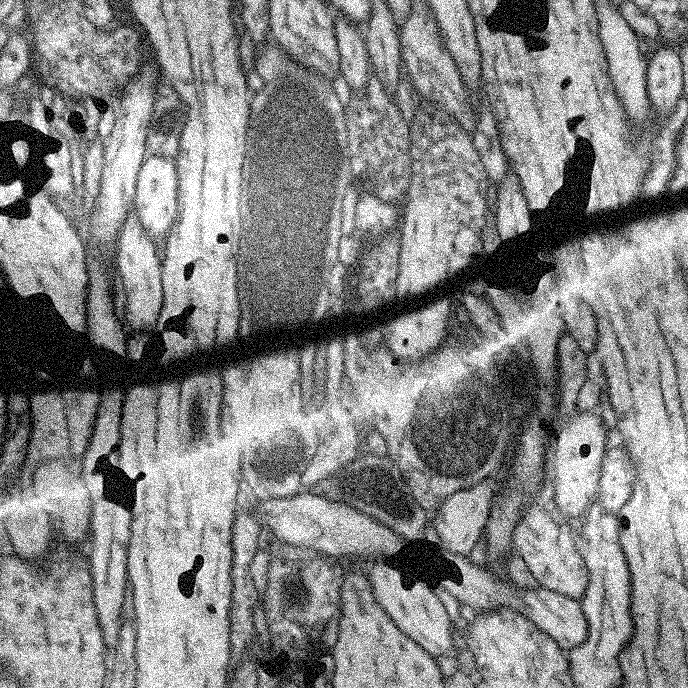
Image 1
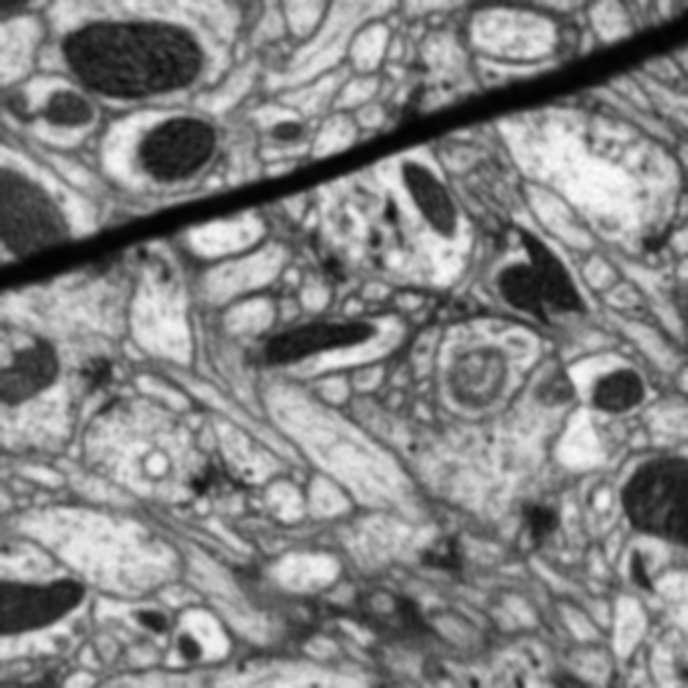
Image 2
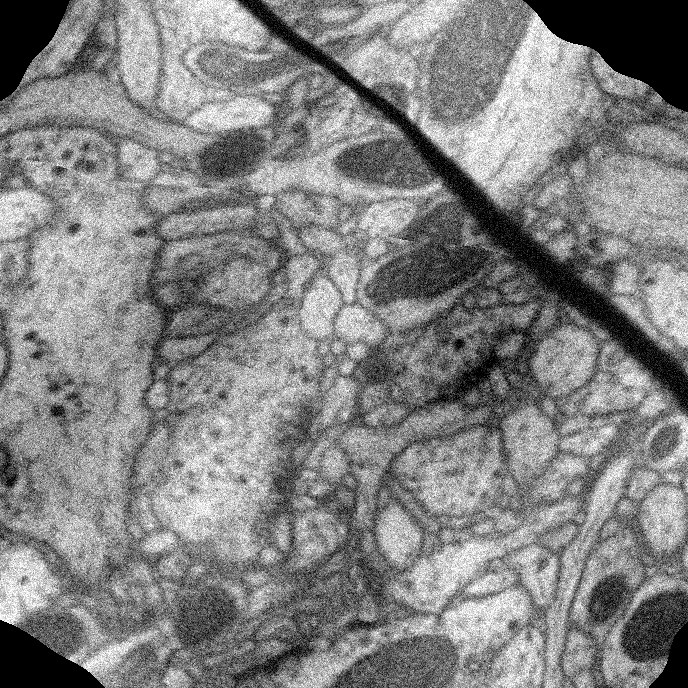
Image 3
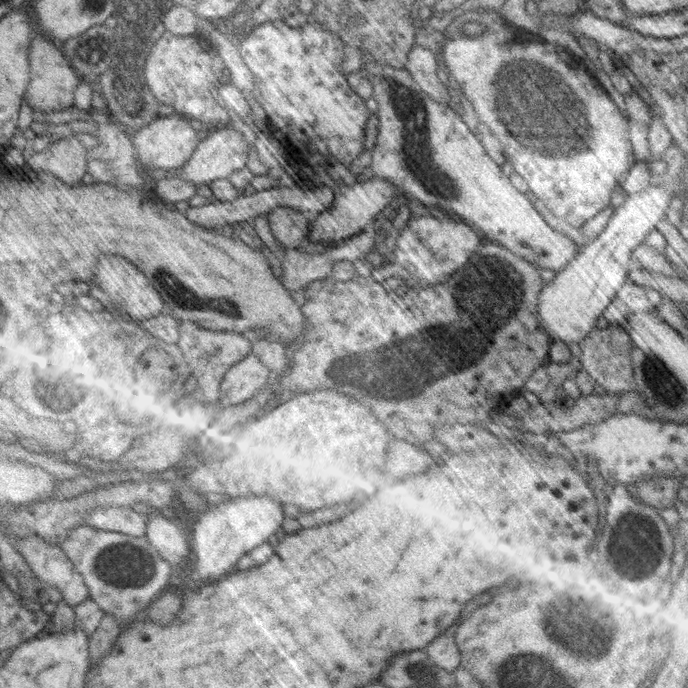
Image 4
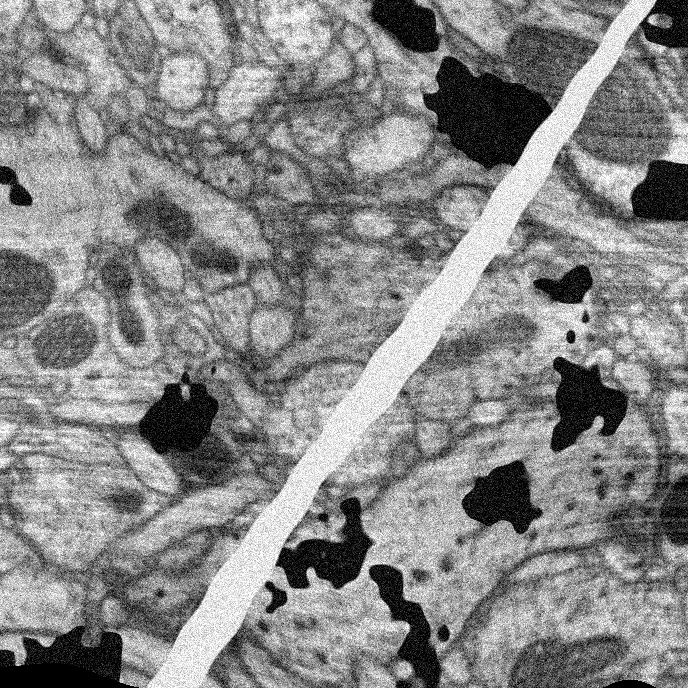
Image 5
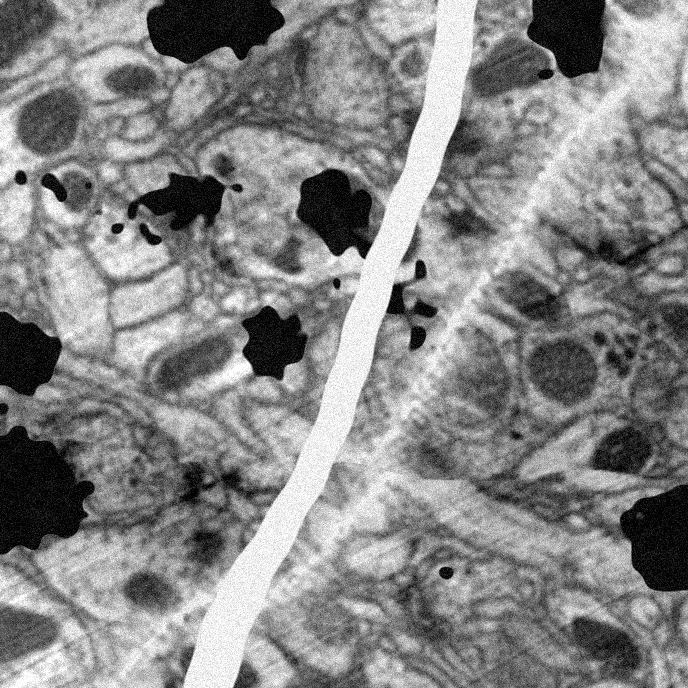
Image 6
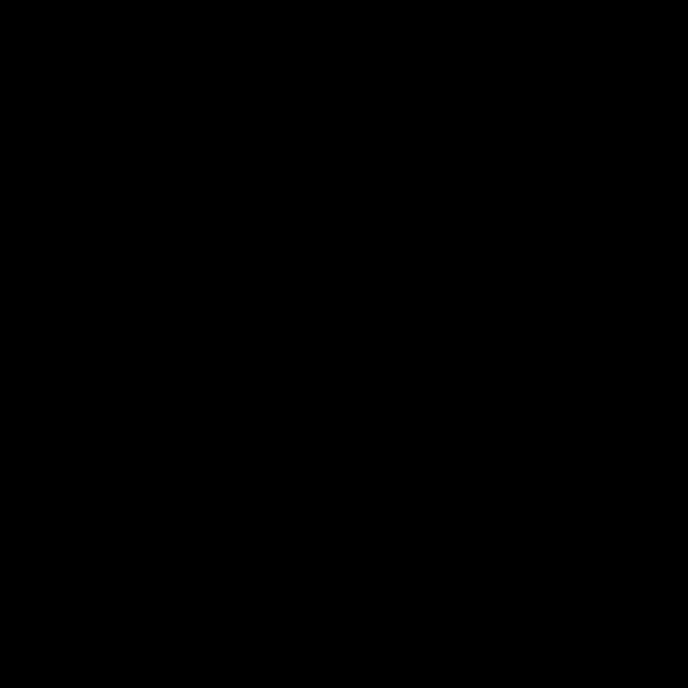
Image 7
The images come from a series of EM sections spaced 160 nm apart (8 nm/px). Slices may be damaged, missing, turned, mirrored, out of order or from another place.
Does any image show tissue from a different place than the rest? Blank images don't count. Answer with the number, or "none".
1

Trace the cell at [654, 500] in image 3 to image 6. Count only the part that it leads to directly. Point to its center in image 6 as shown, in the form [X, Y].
[200, 88]

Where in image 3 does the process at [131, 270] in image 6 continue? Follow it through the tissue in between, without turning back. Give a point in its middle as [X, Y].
[564, 357]

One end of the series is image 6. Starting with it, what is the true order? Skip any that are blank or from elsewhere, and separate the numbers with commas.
6, 2, 4, 5, 3

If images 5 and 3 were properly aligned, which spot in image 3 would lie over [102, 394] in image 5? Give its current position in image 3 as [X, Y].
[309, 114]

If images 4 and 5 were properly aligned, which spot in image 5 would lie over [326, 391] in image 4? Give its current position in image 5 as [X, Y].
[352, 355]

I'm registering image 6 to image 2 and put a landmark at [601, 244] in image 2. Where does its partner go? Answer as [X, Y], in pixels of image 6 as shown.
[594, 269]

